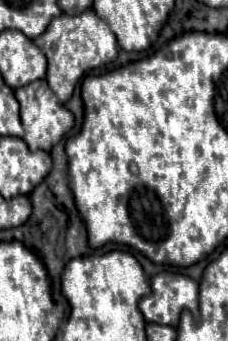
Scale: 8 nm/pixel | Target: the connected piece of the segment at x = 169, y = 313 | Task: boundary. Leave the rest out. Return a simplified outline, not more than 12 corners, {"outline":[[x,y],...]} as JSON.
{"outline":[[161,271],[139,302],[145,321],[177,325],[198,310],[199,285]]}

